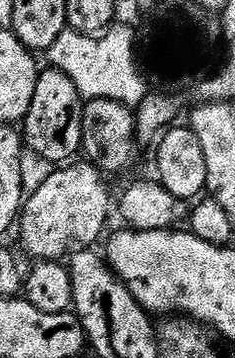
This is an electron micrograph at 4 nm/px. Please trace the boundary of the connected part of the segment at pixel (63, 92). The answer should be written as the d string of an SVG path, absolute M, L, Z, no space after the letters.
M45 67L38 72L35 83L35 99L31 99L31 111L27 111L23 122L23 141L41 159L61 165L81 149L83 139L83 99L79 95L79 87L63 75L63 71Z

